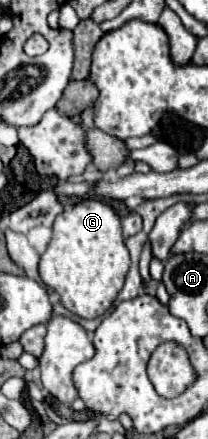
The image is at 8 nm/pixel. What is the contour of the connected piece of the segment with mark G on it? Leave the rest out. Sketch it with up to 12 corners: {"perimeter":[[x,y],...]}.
{"perimeter":[[96,198],[58,214],[40,278],[80,318],[110,310],[130,256]]}

